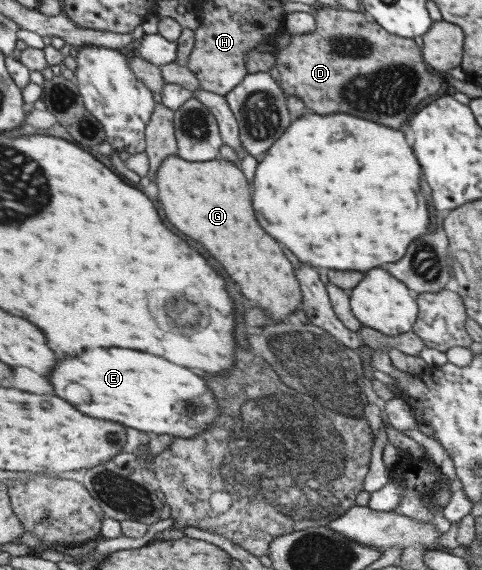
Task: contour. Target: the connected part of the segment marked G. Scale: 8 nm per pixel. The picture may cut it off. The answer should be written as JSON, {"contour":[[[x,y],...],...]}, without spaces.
{"contour":[[[169,155],[161,161],[155,171],[155,185],[157,197],[161,201],[161,209],[165,211],[165,217],[171,225],[175,225],[179,231],[183,231],[193,241],[201,243],[205,251],[221,263],[225,273],[241,287],[241,295],[257,301],[259,307],[271,317],[273,321],[280,319],[286,321],[286,316],[299,308],[301,301],[300,288],[293,275],[291,263],[283,257],[277,241],[271,241],[267,233],[257,225],[253,209],[251,209],[251,191],[243,177],[240,168],[233,163],[223,160],[221,157],[213,161],[189,162]]]}

